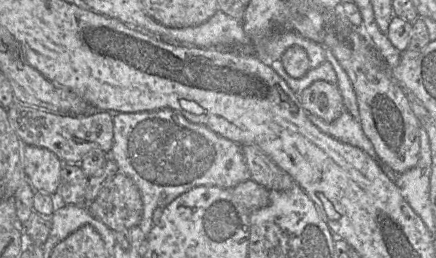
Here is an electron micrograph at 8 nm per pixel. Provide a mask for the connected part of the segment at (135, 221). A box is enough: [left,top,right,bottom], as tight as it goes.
[85,171,142,231]

